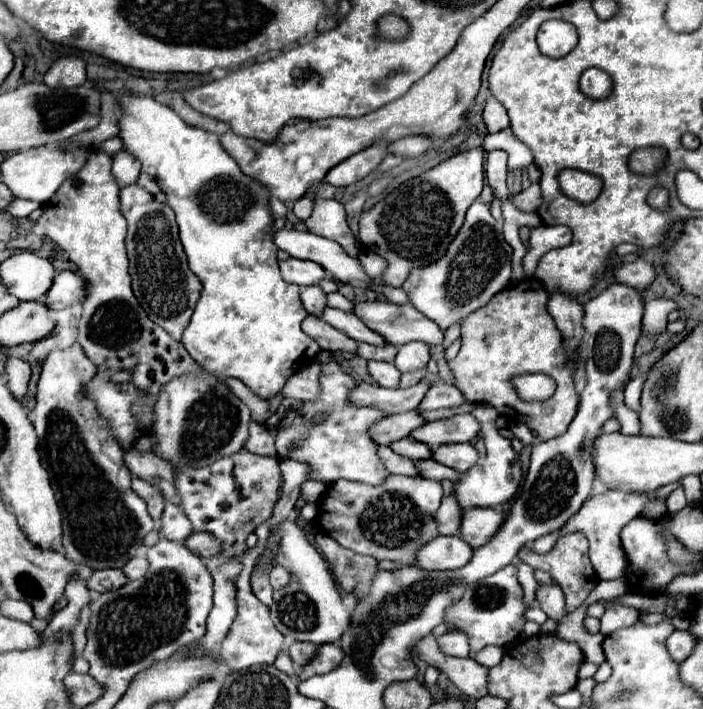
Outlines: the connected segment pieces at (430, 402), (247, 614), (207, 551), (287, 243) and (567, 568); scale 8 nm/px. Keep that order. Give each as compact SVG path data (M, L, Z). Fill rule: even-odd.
M445 383L433 385L427 393L425 399L419 403L421 411L427 409L445 409L445 407L459 407L463 403L463 393L457 387L449 387Z
M261 523L257 529L255 529L255 535L259 537L257 545L253 549L247 549L245 555L239 557L243 569L241 573L237 575L235 579L235 589L237 589L237 617L227 633L227 637L223 639L219 651L217 651L217 663L225 663L229 669L233 671L239 671L239 669L247 669L251 665L271 665L275 663L279 651L285 649L285 637L273 627L273 621L269 617L269 609L267 605L263 605L253 593L251 593L251 585L249 585L249 577L251 577L251 571L255 567L255 561L257 557L263 553L265 545L267 545L267 539L269 539L269 527L265 523Z
M203 531L203 533L193 533L193 535L185 541L185 545L187 545L191 551L195 551L197 555L201 555L203 559L221 553L221 541L219 541L215 535L205 533L205 531Z
M275 229L273 233L273 243L283 249L287 255L295 257L295 259L309 259L309 261L315 261L319 263L323 269L325 269L325 277L327 279L333 279L333 281L341 281L341 283L349 283L353 287L367 287L369 283L383 283L379 279L369 279L359 263L359 259L353 259L349 255L345 255L343 247L337 245L335 241L329 241L321 235L315 235L315 233L309 233L309 231L297 231L297 229Z
M567 533L563 537L559 537L559 541L555 543L555 547L549 551L549 553L533 553L527 545L519 549L517 557L525 563L529 563L533 569L541 569L541 571L547 571L551 573L551 577L561 585L563 593L565 593L565 599L567 599L567 611L575 611L585 599L587 595L593 591L593 587L597 585L597 573L593 571L593 565L589 561L589 555L587 555L587 539L585 535L581 533Z

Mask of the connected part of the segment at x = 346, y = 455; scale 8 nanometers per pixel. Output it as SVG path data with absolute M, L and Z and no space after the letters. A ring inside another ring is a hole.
M321 351L317 357L321 363L321 397L313 403L303 403L303 407L297 411L297 419L289 431L275 431L263 423L249 423L249 441L245 445L247 451L267 457L277 457L277 451L285 451L293 439L301 439L301 447L293 451L293 455L285 455L285 459L305 461L311 465L311 479L315 481L337 481L337 479L349 479L349 481L361 481L369 485L381 485L391 473L385 469L377 455L377 443L371 439L371 427L387 417L385 411L369 409L369 407L353 407L349 403L349 391L355 387L355 379L345 373L339 363L331 357L329 351ZM317 411L327 411L327 419L323 423L313 425L311 419Z

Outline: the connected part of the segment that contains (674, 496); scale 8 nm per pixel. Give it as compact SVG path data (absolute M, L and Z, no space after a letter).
M677 487L677 489L667 497L667 511L679 511L679 509L683 509L685 505L687 505L685 493L683 493L681 487Z

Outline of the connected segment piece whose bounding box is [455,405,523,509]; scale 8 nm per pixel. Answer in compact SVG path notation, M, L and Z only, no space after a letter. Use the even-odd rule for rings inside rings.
M475 405L471 415L481 423L481 431L483 431L483 437L485 437L487 453L485 453L485 457L481 457L481 463L477 463L477 467L473 467L473 471L463 473L465 479L461 479L461 483L455 483L455 487L457 487L455 495L457 495L457 499L461 499L461 503L467 503L467 505L463 505L467 509L473 509L473 507L495 507L495 505L509 503L515 497L515 493L519 489L519 483L523 479L519 453L513 451L511 440L499 435L499 431L495 427L497 411L493 407Z

